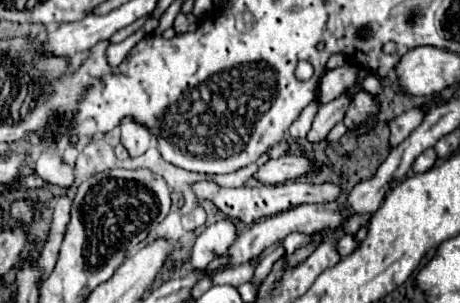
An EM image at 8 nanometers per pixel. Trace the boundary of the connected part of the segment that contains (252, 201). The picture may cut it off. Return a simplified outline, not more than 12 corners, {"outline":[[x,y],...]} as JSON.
{"outline":[[335,182],[222,188],[193,186],[201,200],[246,224],[341,194]]}

